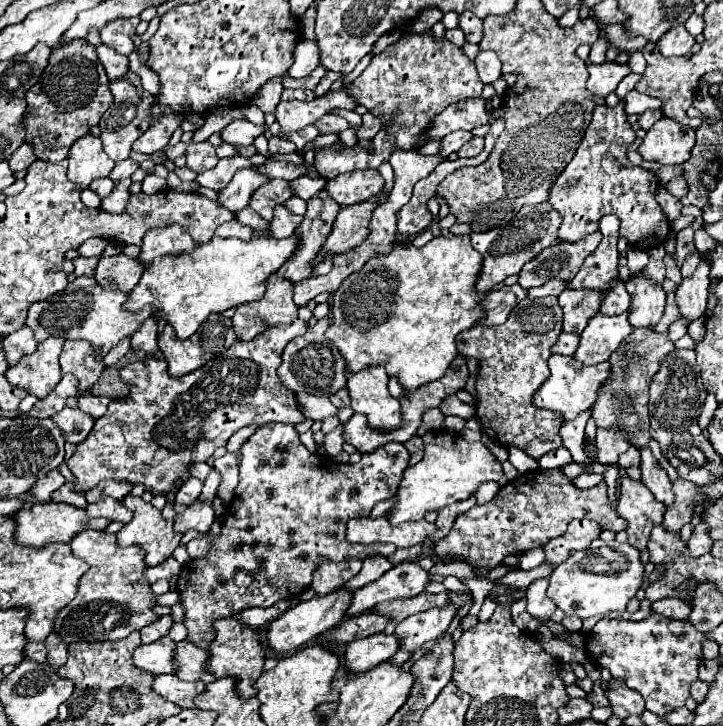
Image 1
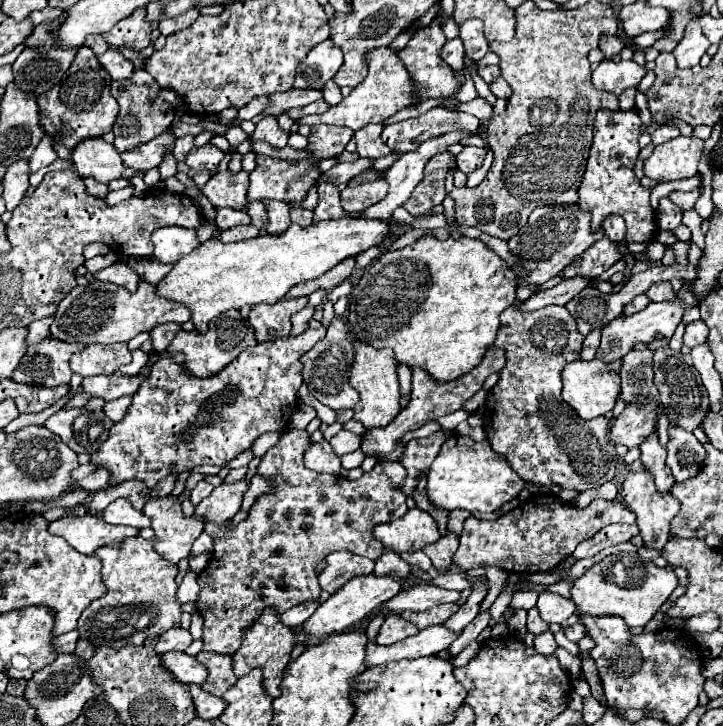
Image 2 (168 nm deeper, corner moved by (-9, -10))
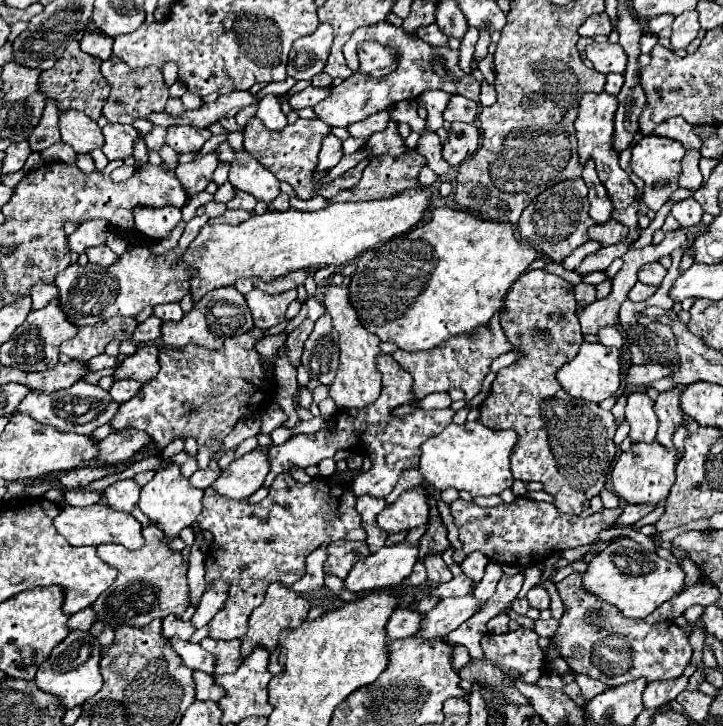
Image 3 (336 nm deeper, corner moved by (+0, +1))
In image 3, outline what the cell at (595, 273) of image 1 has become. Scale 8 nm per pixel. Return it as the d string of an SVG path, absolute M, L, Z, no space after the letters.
M587 160L587 164L583 166L583 176L581 178L585 180L585 184L589 188L589 202L591 202L589 214L591 214L591 218L595 218L595 222L599 222L599 224L605 224L607 220L611 220L613 204L607 196L605 186L597 178L595 164L591 164L591 160Z

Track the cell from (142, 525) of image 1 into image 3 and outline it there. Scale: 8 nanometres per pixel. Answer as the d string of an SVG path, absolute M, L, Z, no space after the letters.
M169 464L167 468L159 470L149 484L145 484L141 488L139 508L143 510L143 514L147 518L151 518L159 524L159 528L165 532L165 542L169 542L171 538L179 536L179 532L183 528L191 526L197 520L197 516L203 508L201 500L203 500L203 490L193 488L189 484L189 480L185 476L181 476L181 468L177 464Z

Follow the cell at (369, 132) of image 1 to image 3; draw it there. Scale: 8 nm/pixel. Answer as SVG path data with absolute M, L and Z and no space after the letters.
M455 94L451 96L443 112L443 118L447 122L473 122L477 118L477 106L477 102Z

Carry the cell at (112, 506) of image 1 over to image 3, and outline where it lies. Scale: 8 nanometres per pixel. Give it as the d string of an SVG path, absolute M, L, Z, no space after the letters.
M119 480L111 484L103 494L111 508L131 512L133 506L139 502L139 490L141 486L135 480Z

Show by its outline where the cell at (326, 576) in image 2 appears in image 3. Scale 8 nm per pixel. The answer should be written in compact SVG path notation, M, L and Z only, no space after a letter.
M337 540L327 546L329 558L325 562L325 570L335 574L337 578L345 580L347 572L365 556L369 556L369 548L365 542L349 542L349 540Z

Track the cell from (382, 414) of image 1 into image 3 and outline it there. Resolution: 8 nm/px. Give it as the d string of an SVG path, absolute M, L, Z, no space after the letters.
M327 284L325 286L325 296L323 296L323 304L327 308L327 314L331 316L333 328L339 332L339 370L337 370L337 378L331 384L331 392L329 396L335 400L337 408L363 408L367 404L371 404L379 392L381 392L381 376L375 368L375 358L381 352L379 348L379 338L371 332L367 332L357 318L357 312L351 308L349 302L349 288L347 286L333 286Z

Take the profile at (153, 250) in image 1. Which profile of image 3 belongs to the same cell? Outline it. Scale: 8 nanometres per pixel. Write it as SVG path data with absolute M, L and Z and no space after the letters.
M133 208L135 228L153 240L163 240L181 220L181 208Z

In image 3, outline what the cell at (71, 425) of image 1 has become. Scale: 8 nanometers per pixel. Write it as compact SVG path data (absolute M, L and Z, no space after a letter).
M79 380L77 384L73 384L67 390L57 390L51 394L45 392L29 392L23 402L19 404L17 412L21 414L31 414L35 420L39 420L41 424L49 424L61 432L75 432L75 434L85 434L91 436L93 430L97 430L99 426L103 426L105 422L113 420L115 412L117 412L119 404L115 404L115 400L111 400L109 392L101 390L97 384L89 384L85 380Z

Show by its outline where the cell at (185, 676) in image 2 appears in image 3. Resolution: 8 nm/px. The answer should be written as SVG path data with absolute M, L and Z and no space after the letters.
M171 638L171 646L183 658L187 668L203 670L207 674L215 672L215 656L211 656L211 652L205 652L201 648L201 644L185 642L185 640L179 640L179 638Z

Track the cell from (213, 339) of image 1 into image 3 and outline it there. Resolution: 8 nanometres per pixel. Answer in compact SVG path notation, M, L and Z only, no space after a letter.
M217 288L207 292L203 300L193 304L193 310L185 314L179 322L163 322L161 326L161 340L169 348L183 348L187 344L197 344L197 346L207 346L211 350L223 348L225 336L235 336L249 332L253 328L253 318L251 310L245 302L245 296L237 288Z

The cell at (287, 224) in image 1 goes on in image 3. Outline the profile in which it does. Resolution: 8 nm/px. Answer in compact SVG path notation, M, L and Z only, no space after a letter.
M225 140L215 148L215 152L219 156L219 162L227 162L231 166L229 182L235 188L253 194L265 204L279 196L279 180L267 168L263 168L247 150L233 150Z

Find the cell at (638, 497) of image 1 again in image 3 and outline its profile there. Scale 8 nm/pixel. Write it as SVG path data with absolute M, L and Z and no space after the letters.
M657 440L651 444L643 442L633 444L629 452L619 454L613 466L611 472L613 492L629 504L659 504L669 496L669 490L675 482L675 466L677 466L677 456L671 450L659 446Z

